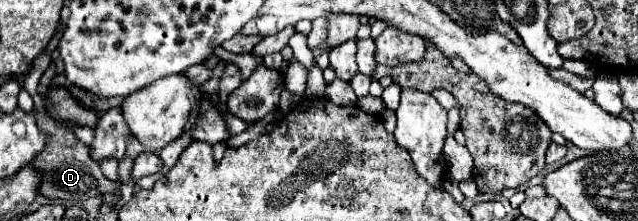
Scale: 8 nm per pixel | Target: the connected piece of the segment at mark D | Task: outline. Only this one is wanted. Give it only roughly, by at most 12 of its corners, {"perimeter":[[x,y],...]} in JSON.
{"perimeter":[[64,30],[34,60],[24,88],[44,151],[30,163],[46,199],[78,201],[116,191],[88,145],[54,123],[38,94]]}

